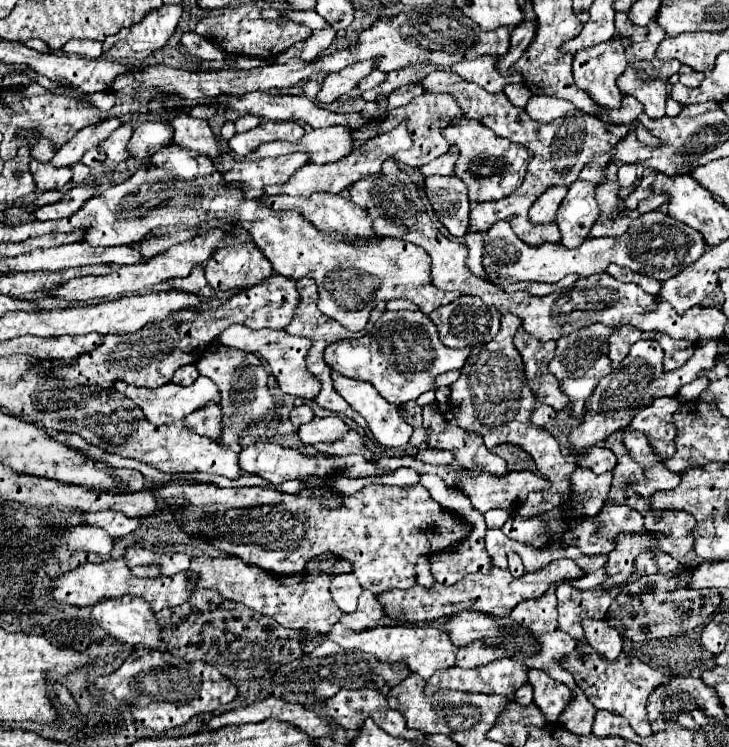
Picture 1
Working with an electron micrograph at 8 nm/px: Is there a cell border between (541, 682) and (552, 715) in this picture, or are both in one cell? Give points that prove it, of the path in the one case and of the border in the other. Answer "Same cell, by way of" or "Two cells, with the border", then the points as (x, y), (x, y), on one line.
Same cell, by way of (541, 698), (547, 711)

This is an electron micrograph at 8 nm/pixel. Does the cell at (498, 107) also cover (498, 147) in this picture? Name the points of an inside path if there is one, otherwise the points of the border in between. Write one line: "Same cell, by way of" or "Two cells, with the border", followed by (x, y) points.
Two cells, with the border (464, 118), (478, 121), (489, 127), (497, 135), (510, 139), (515, 143), (523, 144), (532, 153), (532, 159), (519, 189), (504, 199), (489, 201)

